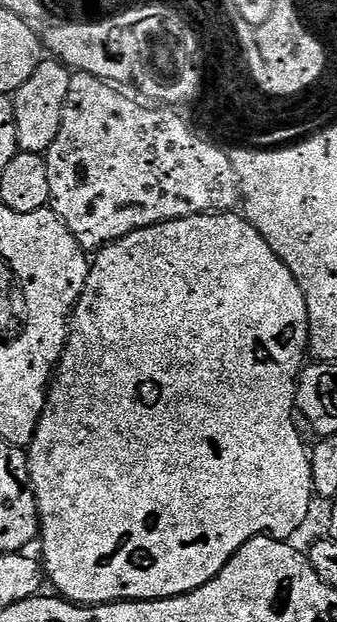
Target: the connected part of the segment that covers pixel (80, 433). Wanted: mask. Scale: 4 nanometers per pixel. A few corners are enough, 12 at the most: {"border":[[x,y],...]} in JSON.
{"border":[[241,213],[92,256],[27,448],[71,603],[314,497],[309,314]]}

